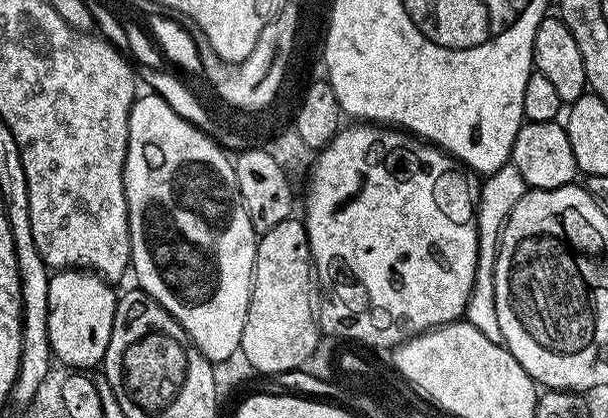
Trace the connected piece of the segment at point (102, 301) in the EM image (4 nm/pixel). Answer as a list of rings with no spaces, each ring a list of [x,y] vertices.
[[[84,268],[59,270],[50,277],[47,292],[47,332],[53,357],[62,367],[69,366],[65,368],[89,372],[92,371],[92,366],[100,367],[104,363],[119,297],[118,291],[113,290],[116,289],[101,275]]]

